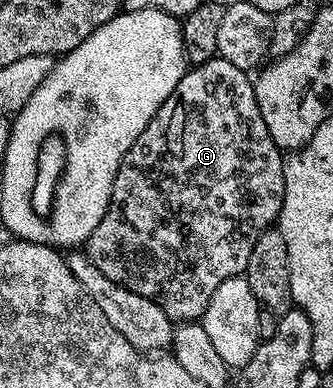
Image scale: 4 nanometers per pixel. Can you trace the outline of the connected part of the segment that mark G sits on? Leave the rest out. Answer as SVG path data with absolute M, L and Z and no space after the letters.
M220 57L208 59L205 63L199 63L190 66L186 70L184 77L179 81L179 85L175 85L175 93L171 93L171 97L167 97L167 101L163 101L163 105L159 109L159 113L155 113L155 117L151 117L151 121L147 125L147 129L143 129L143 133L139 133L139 137L135 141L135 145L131 145L131 149L127 149L127 153L123 157L123 161L117 170L117 176L113 182L113 188L109 194L109 211L103 217L103 221L99 221L99 225L95 225L95 233L91 233L89 242L84 244L83 250L89 256L89 260L95 265L95 269L99 269L99 273L103 273L103 277L111 277L111 281L115 281L119 285L123 285L127 289L131 289L135 293L139 293L148 299L156 298L157 303L163 309L163 313L167 313L170 319L174 321L197 321L204 315L207 305L211 301L211 293L215 293L215 289L219 289L219 285L224 279L236 279L244 276L247 269L247 261L251 261L251 249L255 245L258 237L264 231L270 230L276 224L278 215L281 214L281 206L283 205L283 193L285 192L285 159L281 148L275 145L275 141L267 133L267 125L263 125L263 117L259 113L259 105L255 101L255 93L253 92L253 79L244 71L240 71L235 65L231 65L231 61Z

